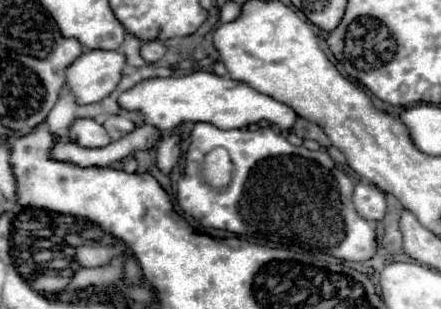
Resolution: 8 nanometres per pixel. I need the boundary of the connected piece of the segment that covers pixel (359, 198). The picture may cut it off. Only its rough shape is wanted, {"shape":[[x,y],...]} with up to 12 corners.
{"shape":[[373,182],[355,186],[353,204],[365,220],[383,220],[385,192]]}

